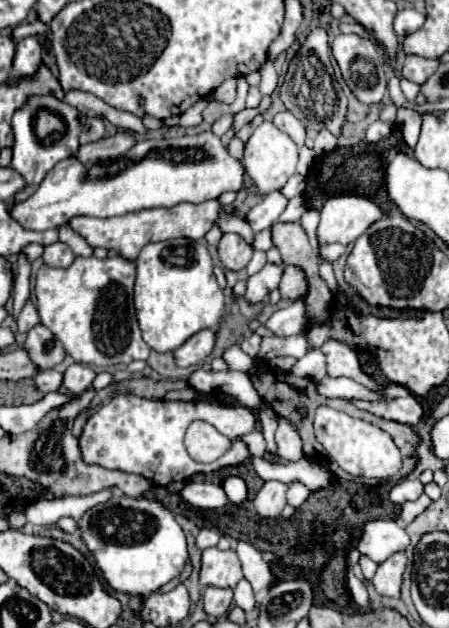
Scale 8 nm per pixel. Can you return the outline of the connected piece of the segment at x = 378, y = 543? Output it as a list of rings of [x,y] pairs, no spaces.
[[[392,519],[368,521],[362,529],[356,549],[376,563],[386,561],[390,555],[402,551],[410,543],[404,527]]]

